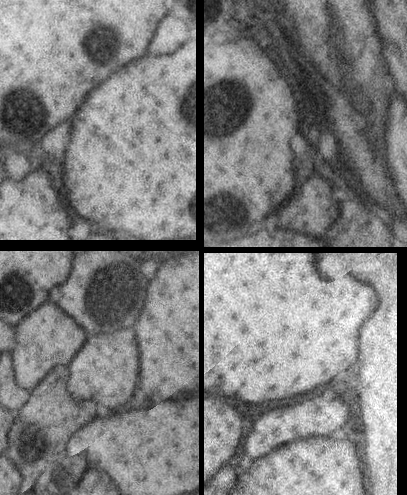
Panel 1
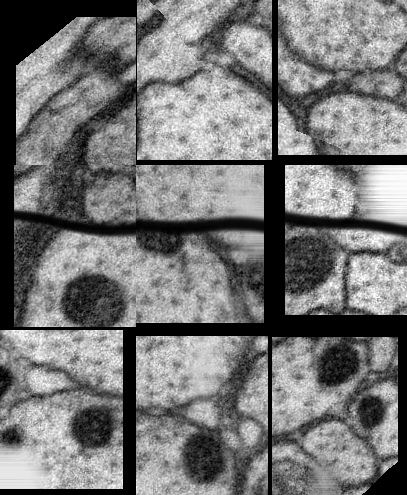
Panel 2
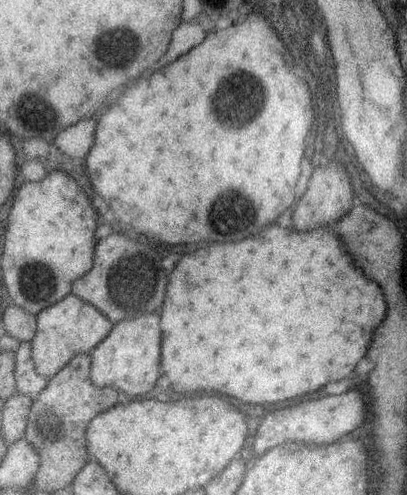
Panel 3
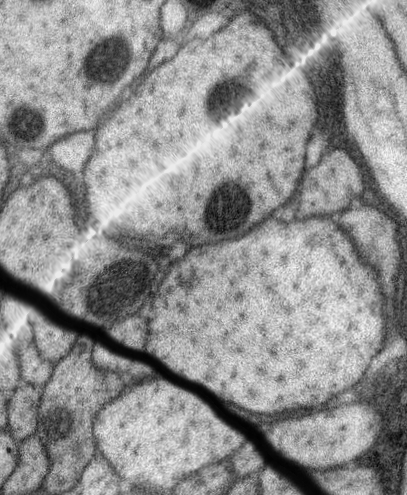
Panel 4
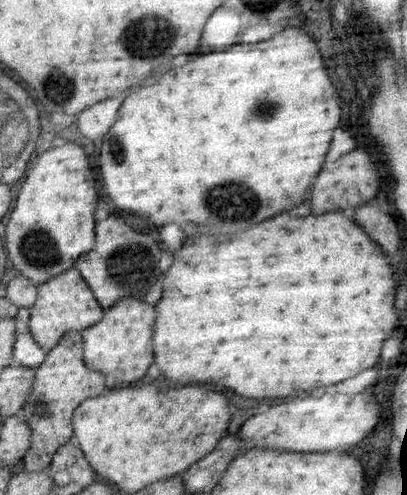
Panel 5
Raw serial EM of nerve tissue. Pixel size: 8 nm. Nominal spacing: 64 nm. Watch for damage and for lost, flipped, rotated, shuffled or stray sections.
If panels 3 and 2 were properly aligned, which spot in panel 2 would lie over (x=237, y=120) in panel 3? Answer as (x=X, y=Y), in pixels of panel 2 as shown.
(x=105, y=288)

